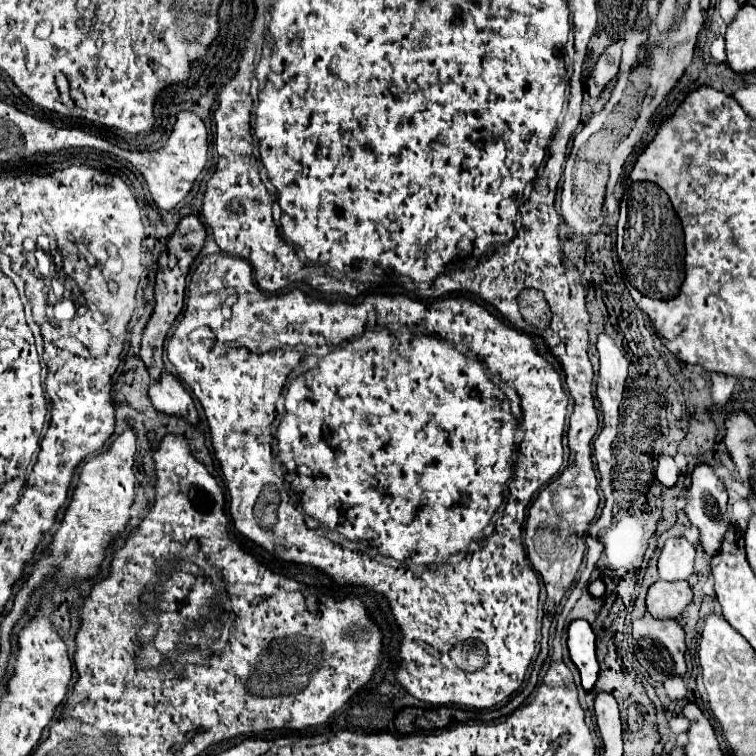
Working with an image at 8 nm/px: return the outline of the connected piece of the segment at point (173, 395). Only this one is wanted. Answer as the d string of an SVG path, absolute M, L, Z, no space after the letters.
M164 371L162 377L158 377L158 381L152 381L148 397L152 405L166 415L178 415L190 423L198 421L192 395L186 391L184 383L168 371Z

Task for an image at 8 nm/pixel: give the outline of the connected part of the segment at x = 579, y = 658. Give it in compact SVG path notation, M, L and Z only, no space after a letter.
M572 621L568 627L568 651L570 659L580 671L582 687L590 691L598 677L598 661L596 661L596 647L594 647L594 631L588 621Z

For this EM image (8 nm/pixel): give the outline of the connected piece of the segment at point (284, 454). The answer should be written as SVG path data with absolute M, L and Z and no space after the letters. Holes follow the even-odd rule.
M214 253L214 255L208 255L208 257L204 257L204 261L202 261L202 263L200 263L200 265L198 265L198 267L196 267L196 271L194 271L194 273L192 273L192 279L190 279L190 285L188 285L188 305L186 305L186 311L184 311L184 315L182 315L182 319L180 319L180 321L178 321L178 325L176 325L176 331L174 331L174 335L172 335L172 337L170 337L170 341L168 341L168 359L170 359L170 361L172 361L172 365L174 365L174 367L176 367L176 369L178 369L178 373L180 373L180 379L182 379L182 381L184 381L184 383L188 383L188 385L190 385L190 389L192 389L192 393L194 393L194 395L196 395L196 397L198 397L198 401L200 401L200 403L202 403L202 407L204 407L204 413L206 413L206 417L208 417L208 425L210 425L210 435L212 435L212 445L214 445L214 451L216 451L216 457L218 457L218 461L220 461L220 469L222 469L222 473L224 473L224 481L226 481L226 487L228 487L228 491L230 491L230 515L232 515L232 519L234 519L234 527L236 527L236 529L238 529L238 531L240 531L240 533L242 533L242 535L244 535L244 537L248 537L248 539L252 539L252 541L254 541L254 543L258 543L258 545L260 545L260 547L264 547L264 549L266 549L266 551L270 551L270 553L272 553L272 555L276 555L276 557L280 557L280 559L286 559L286 561L294 561L294 563L300 563L300 565L312 565L312 567L318 567L318 569L322 569L322 571L324 571L324 573L328 573L328 575L330 575L330 577L332 577L332 579L334 579L334 581L336 581L336 583L340 583L340 585L344 585L344 583L356 583L356 585L366 585L366 587L370 587L370 589L374 589L374 591L380 591L380 593L384 593L384 595L386 595L386 597L388 597L388 601L390 601L390 607L392 607L392 613L394 613L394 617L396 617L396 623L398 623L398 625L400 625L400 629L402 629L402 645L400 645L400 657L402 657L402 667L400 667L400 669L398 669L398 673L396 673L396 677L398 677L398 681L400 681L400 683L402 683L402 687L404 687L404 689L406 689L406 691L408 691L408 693L412 693L412 695L414 695L414 697L416 697L416 699L420 699L420 701L426 701L426 703L430 703L430 705L431 705L431 706L435 706L435 707L437 707L437 706L444 706L444 705L450 705L450 704L452 704L452 705L456 705L456 706L462 706L462 707L470 707L470 708L474 708L474 709L488 709L488 707L494 707L494 705L496 705L496 703L500 703L500 701L504 701L504 699L506 699L506 697L508 697L508 695L512 695L512 693L514 693L514 691L516 691L516 689L518 689L518 687L520 687L520 685L522 685L522 681L524 681L524 675L526 675L526 669L528 669L528 665L530 665L530 661L532 661L532 655L534 655L534 645L536 645L536 615L538 615L538 593L540 593L540 583L538 583L538 577L536 577L536 573L534 573L534 571L532 571L532 567L530 567L530 561L528 561L528 557L526 557L526 551L524 551L524 545L522 545L522 523L524 523L524 517L526 517L526 509L528 509L528 505L530 505L530 501L532 501L532 497L534 497L534 495L536 495L536 493L538 493L538 491L540 491L540 489L542 489L542 487L544 487L544 485L548 485L548 483L550 483L550 481L552 481L552 479L554 479L554 477L556 477L556 475L558 475L558 471L560 471L560 469L562 469L562 463L564 463L564 459L562 459L562 431L564 431L564 419L566 419L566 403L568 403L568 399L566 399L566 393L564 393L564 395L562 395L562 381L560 381L560 375L558 375L558 371L556 371L556 369L554 369L554 367L552 367L552 363L548 363L548 361L546 361L546 359L542 359L542 357L538 357L538 355L536 355L536 349L534 349L534 341L532 341L532 339L530 339L530 337L528 337L528 335L526 335L526 333L524 333L524 331L516 331L516 329L514 329L514 327L510 327L510 325L506 325L506 323L504 323L504 321L500 321L500 319L496 319L496 317L494 317L494 315L490 315L490 313L488 313L488 309L486 309L486 307L482 307L482 305L478 305L478 303L474 303L474 301L470 301L470 299L464 299L464 297L458 297L458 299L456 299L456 297L446 297L446 299L436 299L436 301L428 301L428 303L422 303L422 301L412 301L412 299L408 299L408 297L406 297L406 295L370 295L370 297L366 297L366 299L364 299L364 301L362 301L362 303L350 303L350 301L334 301L334 303L328 303L328 301L320 301L320 299L312 299L312 297L308 297L308 295L306 295L306 293L302 293L302 291L300 291L300 289L292 289L292 291L288 291L288 293L282 293L282 295L266 295L266 293L262 293L262 291L260 291L260 289L258 289L258 287L256 287L256 285L254 285L254 281L252 281L252 269L250 269L250 265L248 265L248 263L246 263L246 261L242 261L242 259L236 259L236 257L230 257L230 255L224 255L224 253ZM230 295L233 295L233 297L234 297L234 298L235 298L235 301L236 301L236 303L234 303L234 305L232 305L232 319L224 319L224 315L222 315L222 303L224 303L224 299L226 299L226 297L230 297ZM390 325L406 325L406 327L410 327L410 329L412 329L412 331L416 331L416 329L418 329L418 327L420 327L420 325L422 325L422 331L424 331L424 333L430 333L430 335L424 335L424 333L410 333L410 335L394 335L394 333L390 333L390 329L388 329L388 327L390 327ZM198 327L208 327L208 329L210 329L210 331L212 331L212 337L214 337L214 341L212 341L212 343L210 343L210 335L192 335L192 333L194 333L194 331L196 331L196 329L198 329ZM260 333L263 333L263 334L264 334L264 340L270 340L270 341L274 341L274 342L277 342L277 343L279 343L279 344L280 344L280 345L282 345L282 346L283 346L283 347L282 347L282 349L272 349L272 351L266 351L266 353L256 353L256 351L252 351L252 349L250 349L250 347L248 347L248 341L246 341L246 339L250 339L250 340L253 340L253 341L260 341L260 340L262 340L262 338L261 338L261 337L260 337ZM318 345L336 345L336 347L334 347L334 349L332 349L332 353L330 353L330 355L328 355L328 357L324 357L324 359L320 359L320 361L318 361L318 365L316 365L316 367L314 367L314 369L312 369L312 371L308 371L308 373L304 373L304 375L302 375L302 377L298 377L298 379L296 379L296 381L292 381L292 383L290 383L290 387L288 387L288 391L286 391L286 415L284 415L284 417L282 417L282 421L280 421L280 425L278 425L278 431L276 431L276 441L278 441L278 459L280 459L280 463L282 463L282 465L284 465L284 469L286 469L286 483L288 483L288 485L290 485L290 487L292 487L292 489L294 489L294 491L296 491L296 493L298 493L298 497L300 497L300 505L302 505L302 507L304 507L304 511L306 511L306 513L308 513L308 515L312 515L312 517L316 517L316 519L320 519L320 521L322 521L322 527L324 527L324 529L326 529L326 531L328 531L328 529L330 529L330 531L332 531L332 529L334 529L334 531L338 531L338 533L342 533L342 535L344 535L344 537L348 537L348 539L350 539L350 541L354 541L354 543L356 543L356 545L358 545L358 547L360 547L360 549L374 549L374 551L378 551L378 553L382 553L382 555L390 555L390 557L394 557L394 559L398 559L398 561L408 561L408 563L416 563L416 565L422 565L422 567L414 567L414 565L404 565L404 567L388 567L388 565L382 565L382 563L378 563L378 561L376 561L376 559L372 559L372 557L368 557L368 555L366 555L366 553L362 553L362 551L352 551L352 549L346 549L346 547L342 547L342 545L338 545L338 543L332 543L332 541L330 541L330 539L328 539L328 533L326 533L326 531L324 531L324 529L308 529L308 527L306 527L306 515L304 515L304 511L302 511L302 509L300 509L300 505L298 505L298 503L296 503L296 499L294 499L294 497L292 497L292 491L290 491L290 489L288 489L288 487L286 487L286 485L284 485L284 481L282 481L282 479L280 479L280 477L278 477L278 475L276 475L276 473L274 473L274 447L272 447L272 445L274 445L274 437L272 437L272 431L270 431L270 427L272 427L272 423L276 423L276 421L278 421L278 419L280 419L280 417L278 417L278 411L276 411L276 403L278 403L278 399L280 399L280 397L282 397L282 391L284 391L284 387L286 387L286 383L288 383L288 375L290 375L290 373L292 373L292 371L294 371L294 369L296 369L296 367L298 367L298 365L300 365L300 361L302 361L302 359L304 359L304 349L306 349L306 347L318 347ZM464 347L466 347L466 349L470 349L470 351L472 351L472 353L476 353L476 357L480 357L480 359L482 359L482 361L486 361L486 365L488 365L488 367L498 367L498 375L500 375L500 379L502 379L502 383L504 383L504 385L508 385L508 387L512 387L512 389L516 389L516 393L518 393L518 397L520 397L520 407L522 407L522 425L524 425L524 439L522 439L522 445L520 445L520 447L518 447L518 459L516 459L516 471L514 471L514 477L512 477L512 479L510 479L510 473L512 473L512 445L514 445L514 429L516 429L516 421L514 421L514 417L512 417L512 413L510 413L510 403L508 403L508 399L506 399L506 397L504 397L504 393L502 393L502 389L500 389L500 387L498 387L498 385L494 385L494 383L492 383L492 381L490 381L490 379L488 379L488 377L486 377L486 373L484 373L484 369L482 369L482 363L480 363L480 361L478 361L478 359L476 359L476 357L474 357L474 355L470 355L470 353L460 353L460 351L464 351ZM508 479L510 479L510 483L508 483L508 491L510 491L510 495L508 495L508 501L506 501L506 507L504 507L504 513L502 513L502 517L500 517L500 519L498 519L498 521L496 521L496 523L494 523L494 533L492 533L492 535L490 535L490 537L486 537L486 539L482 539L482 537L484 537L484 533L482 533L482 529L484 529L484 527L486 527L486 525L488 525L488 521L490 521L490 517L492 517L492 513L494 513L494 511L496 511L496 509L498 509L498 507L500 507L500 503L502 503L502 491L504 491L504 485L506 485L506 481L508 481ZM478 539L482 539L482 541L480 541L480 547L478 547L478 549L476 549L476 551L474 551L474 553L472 553L472 555L470 555L470 557L468 557L468 559L462 559L462 561L460 561L460 563L454 563L454 565L452 565L452 563L446 563L446 561L448 561L448 557L450 557L450 555L452 555L452 553L466 553L466 549L468 549L468 545L470 545L470 543L472 543L472 541L478 541Z

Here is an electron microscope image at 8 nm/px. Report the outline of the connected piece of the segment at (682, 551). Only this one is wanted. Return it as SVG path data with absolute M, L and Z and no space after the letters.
M684 537L668 539L658 559L658 573L664 581L688 579L694 569L696 547L690 545Z

